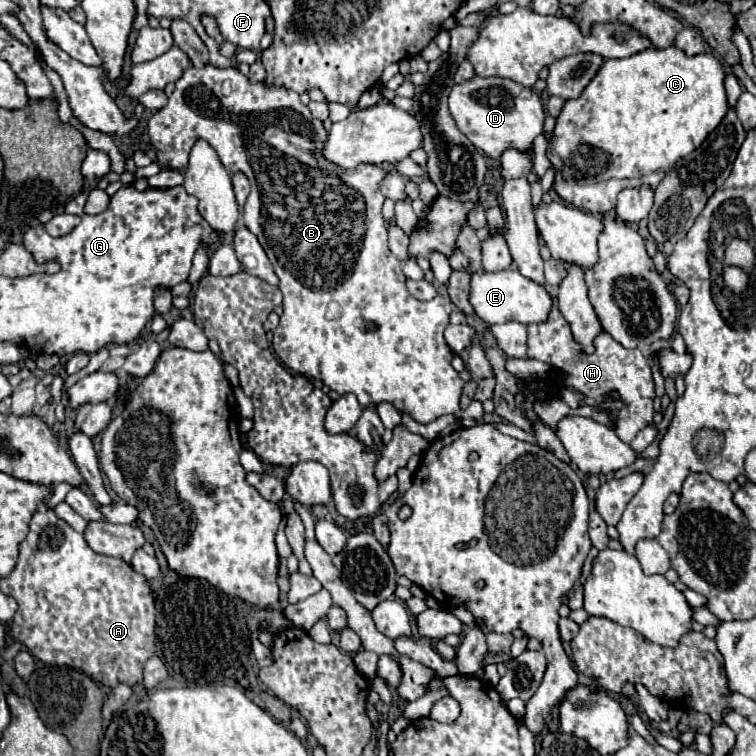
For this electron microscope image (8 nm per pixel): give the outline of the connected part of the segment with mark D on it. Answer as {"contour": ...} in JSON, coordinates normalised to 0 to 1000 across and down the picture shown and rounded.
{"contour":[[[626,102],[620,110],[602,112],[594,126],[594,147],[610,176],[615,176],[618,184],[649,210],[663,210],[671,197],[705,202],[708,181],[721,173],[721,144],[713,123],[689,115],[676,104]]]}

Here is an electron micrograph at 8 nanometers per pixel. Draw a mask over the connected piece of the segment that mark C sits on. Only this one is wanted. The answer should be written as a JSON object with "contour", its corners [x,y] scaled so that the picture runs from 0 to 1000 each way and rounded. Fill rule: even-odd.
{"contour":[[[888,60],[882,65],[861,62],[827,78],[803,78],[771,126],[747,134],[737,155],[724,197],[724,208],[737,224],[734,250],[763,276],[803,282],[813,274],[821,250],[851,242],[872,245],[898,210],[917,202],[948,171],[962,147],[959,94],[943,70],[909,75],[906,67]],[[806,213],[829,213],[832,224],[819,234],[819,229],[806,229]]]}

